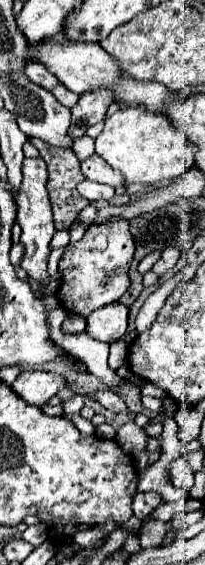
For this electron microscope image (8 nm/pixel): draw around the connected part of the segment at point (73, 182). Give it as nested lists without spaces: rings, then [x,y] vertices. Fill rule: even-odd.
[[[28,139],[38,151],[40,151],[40,157],[46,161],[48,165],[48,191],[50,191],[50,201],[52,201],[52,213],[54,213],[54,229],[56,231],[62,231],[62,229],[68,229],[74,221],[74,217],[86,207],[90,205],[88,199],[84,199],[78,191],[76,191],[76,185],[84,179],[82,171],[80,171],[80,161],[78,157],[74,155],[72,149],[54,149],[52,145],[46,145],[44,141],[38,141],[38,139]]]

